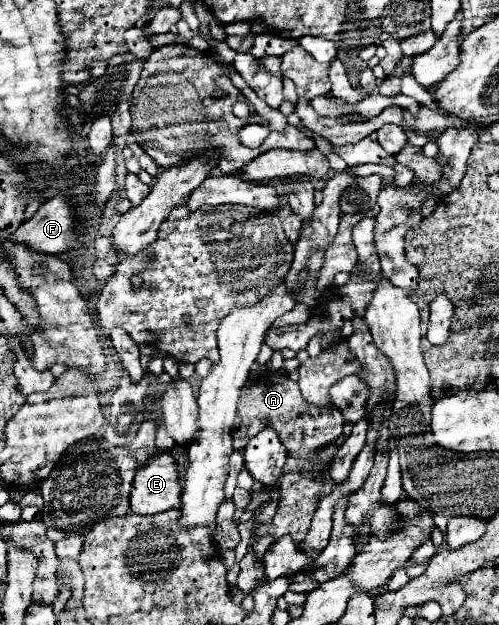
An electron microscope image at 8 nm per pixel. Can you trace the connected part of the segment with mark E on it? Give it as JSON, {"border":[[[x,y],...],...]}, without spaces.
{"border":[[[170,452],[154,454],[138,468],[130,492],[130,510],[134,514],[158,514],[180,506],[180,484],[176,462]]]}

